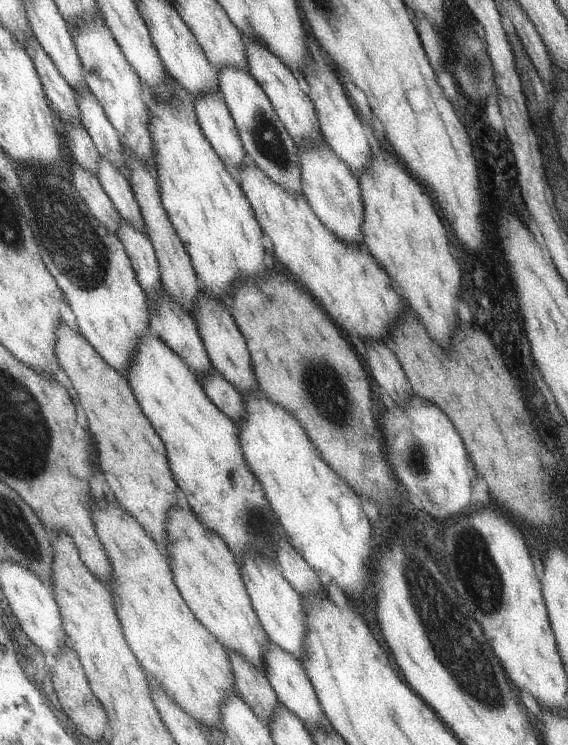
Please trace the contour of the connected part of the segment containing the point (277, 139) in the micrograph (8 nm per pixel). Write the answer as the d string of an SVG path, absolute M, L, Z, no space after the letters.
M218 68L218 88L236 125L246 159L265 172L274 184L280 184L286 192L304 196L297 146L255 78L246 70Z

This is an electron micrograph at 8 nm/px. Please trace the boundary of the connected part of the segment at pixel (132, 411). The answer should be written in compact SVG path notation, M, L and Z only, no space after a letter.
M65 322L57 326L54 350L57 362L72 381L78 393L78 402L85 410L88 430L90 430L95 451L98 454L97 465L103 472L108 486L112 488L117 504L129 512L157 543L162 543L166 547L167 512L177 504L176 492L174 492L177 484L168 464L164 443L142 412L128 379L124 374L112 368L112 365L104 362L96 349L92 348L92 345L79 332L73 330Z

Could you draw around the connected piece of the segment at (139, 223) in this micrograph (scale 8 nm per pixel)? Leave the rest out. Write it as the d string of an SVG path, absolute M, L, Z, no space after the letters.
M104 159L98 163L96 176L122 220L146 233L144 219L127 176Z

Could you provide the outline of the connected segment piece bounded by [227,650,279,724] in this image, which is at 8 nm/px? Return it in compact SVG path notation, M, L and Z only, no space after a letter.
M230 650L227 652L234 674L237 695L252 708L252 712L264 724L268 724L278 708L279 701L266 679L263 668L256 670L240 654L230 652Z

